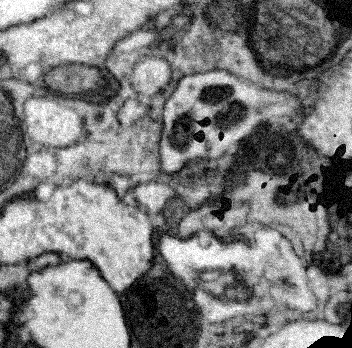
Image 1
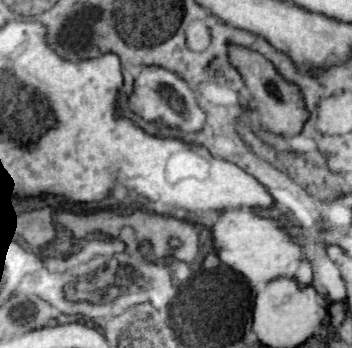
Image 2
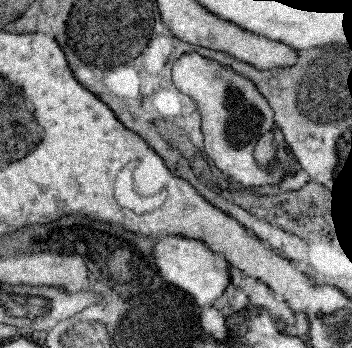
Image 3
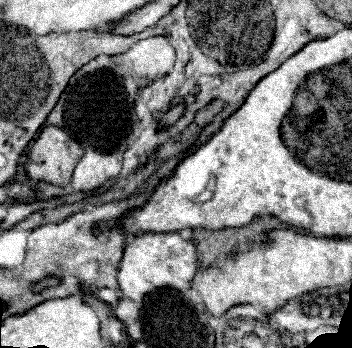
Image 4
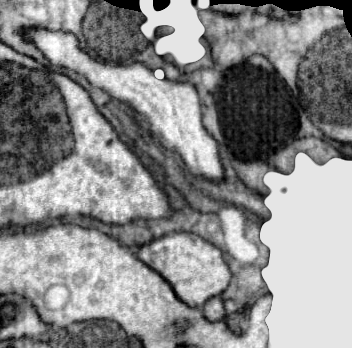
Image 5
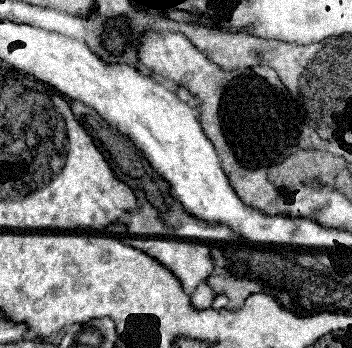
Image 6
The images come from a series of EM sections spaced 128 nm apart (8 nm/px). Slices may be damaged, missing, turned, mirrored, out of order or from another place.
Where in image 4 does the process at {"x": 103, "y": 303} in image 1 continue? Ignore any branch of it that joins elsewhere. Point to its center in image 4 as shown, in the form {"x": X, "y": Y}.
{"x": 126, "y": 310}

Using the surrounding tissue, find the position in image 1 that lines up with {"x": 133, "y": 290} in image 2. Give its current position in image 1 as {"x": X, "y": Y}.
{"x": 242, "y": 297}

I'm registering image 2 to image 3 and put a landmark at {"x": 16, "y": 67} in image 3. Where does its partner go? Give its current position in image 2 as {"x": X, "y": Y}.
{"x": 54, "y": 59}

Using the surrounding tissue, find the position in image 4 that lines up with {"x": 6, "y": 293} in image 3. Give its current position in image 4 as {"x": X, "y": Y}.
{"x": 322, "y": 292}

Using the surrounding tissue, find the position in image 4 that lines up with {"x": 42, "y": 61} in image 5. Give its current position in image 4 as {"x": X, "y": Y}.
{"x": 309, "y": 61}

